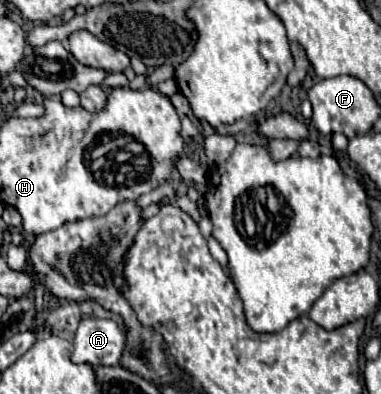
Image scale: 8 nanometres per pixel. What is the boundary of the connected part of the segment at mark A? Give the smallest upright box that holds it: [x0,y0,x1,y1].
[74,317,124,365]

